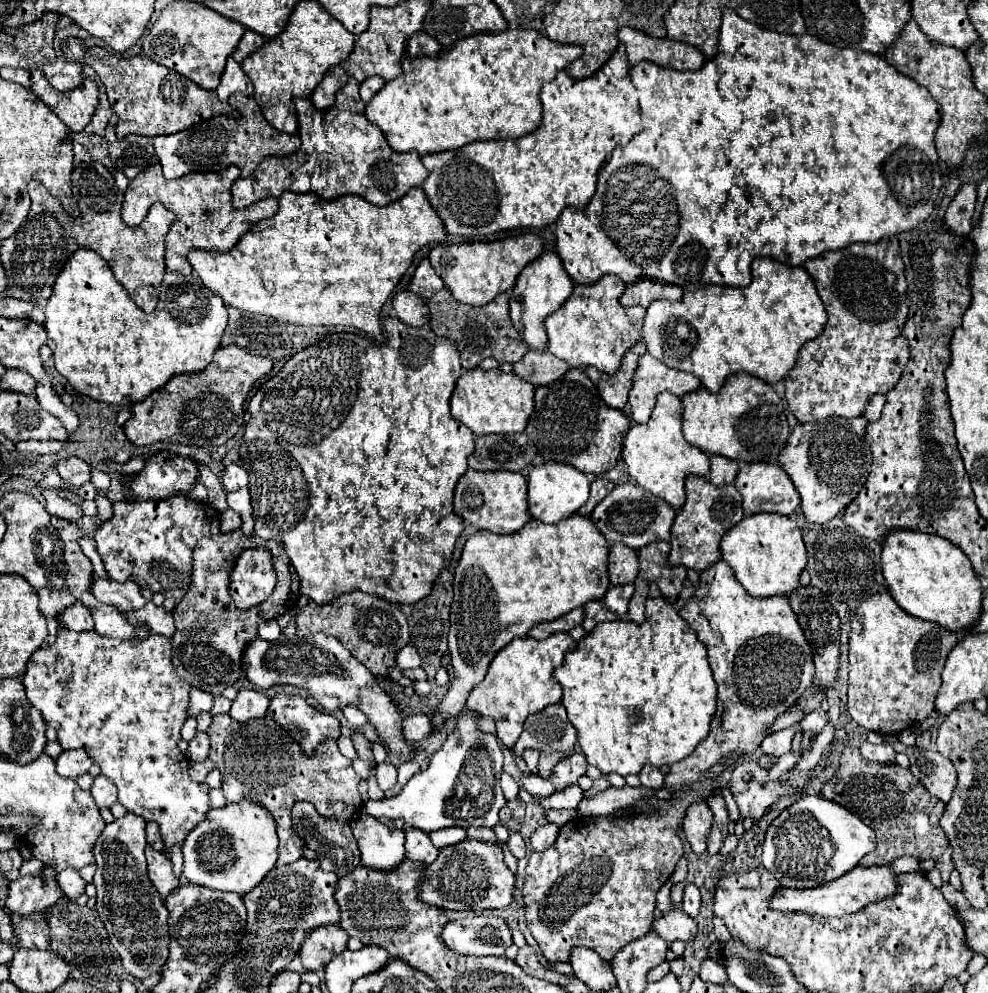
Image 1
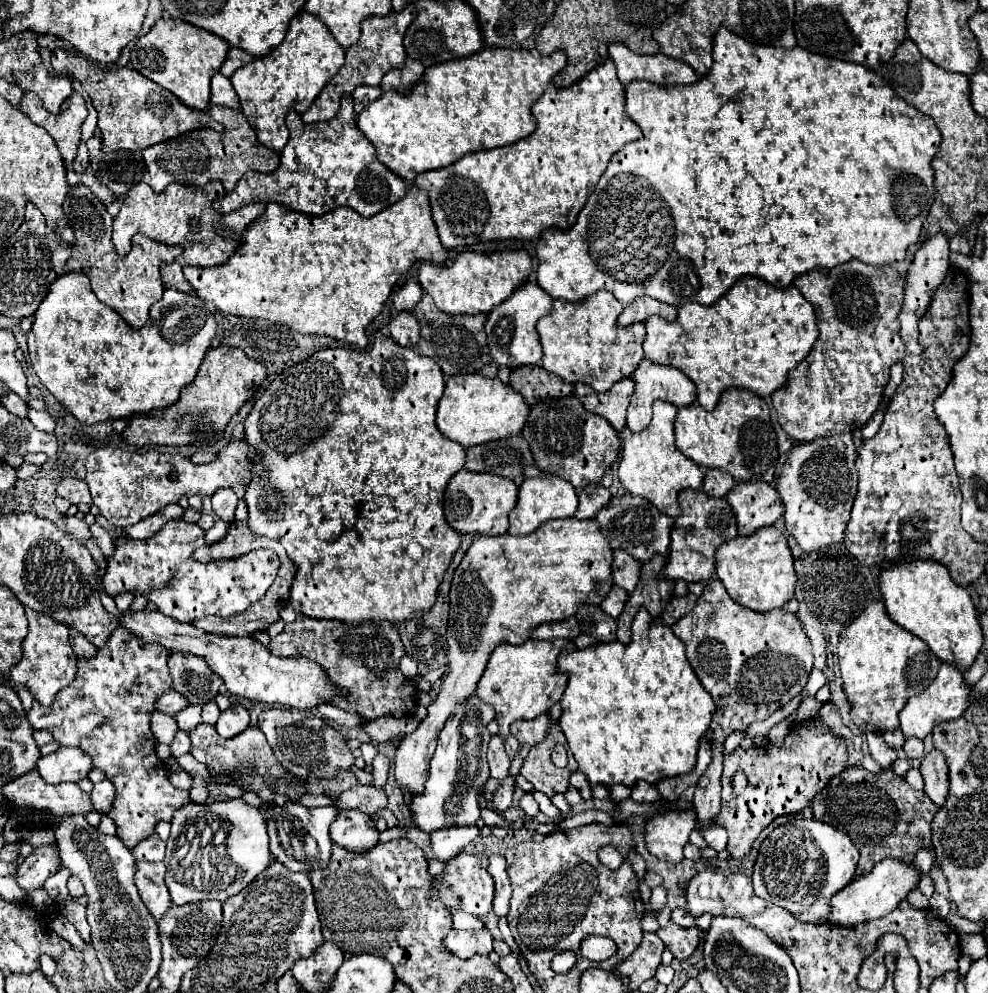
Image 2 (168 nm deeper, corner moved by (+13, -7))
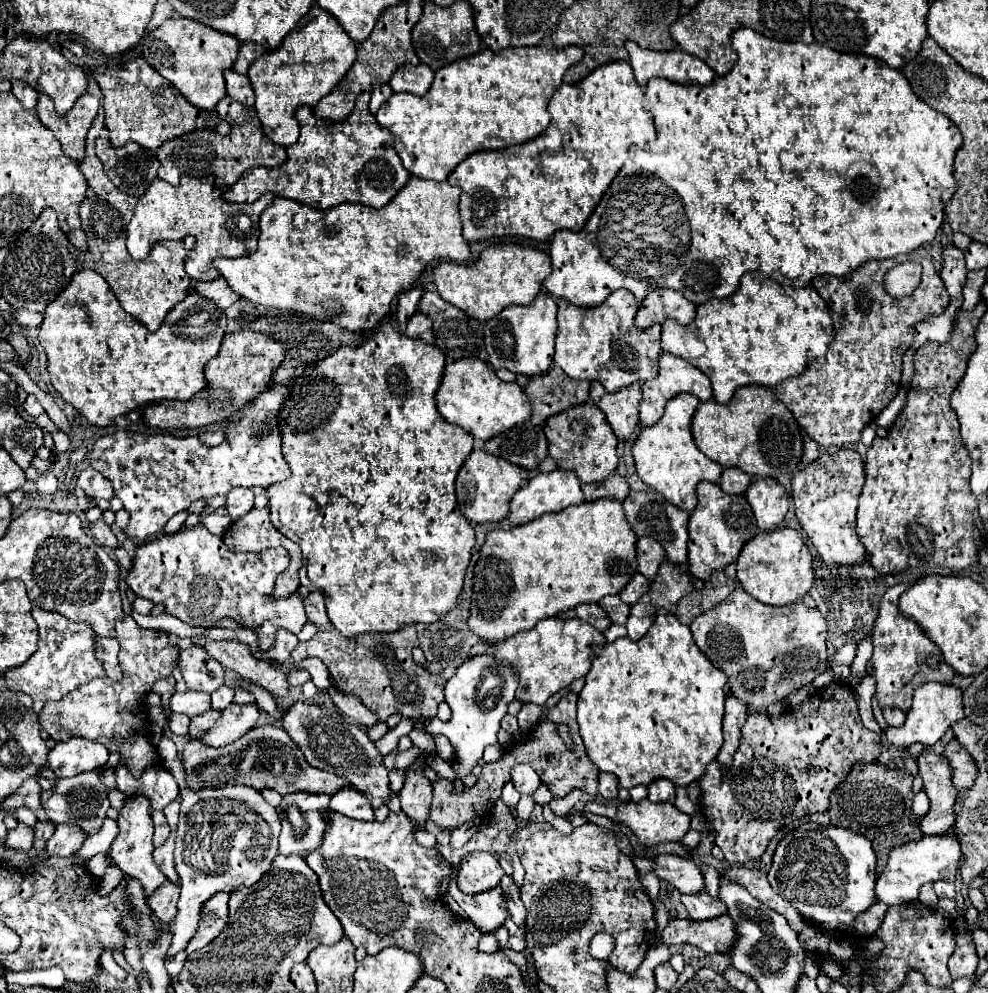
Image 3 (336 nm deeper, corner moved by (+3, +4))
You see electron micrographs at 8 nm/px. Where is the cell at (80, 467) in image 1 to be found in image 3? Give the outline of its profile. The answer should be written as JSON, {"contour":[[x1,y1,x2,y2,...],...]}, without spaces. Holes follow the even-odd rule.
{"contour":[[86,468,84,472,78,474,76,486,82,488,88,498,106,498,106,500,110,500,114,496,112,484,100,472,96,472,92,468]]}

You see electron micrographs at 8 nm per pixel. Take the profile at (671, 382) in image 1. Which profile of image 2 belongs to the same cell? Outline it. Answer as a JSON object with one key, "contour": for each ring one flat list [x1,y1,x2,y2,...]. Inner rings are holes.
{"contour":[[642,359,640,367,636,369,634,373,634,395,632,395,632,401,628,405,628,417,626,417,626,423,628,423,628,429,632,433,638,433,642,429,646,429,650,425,650,419,652,419,652,403,656,399,662,399,662,401,668,401,676,407,688,407,696,401,696,385,678,369,674,367,666,367,666,365,654,365,652,361,646,361]]}

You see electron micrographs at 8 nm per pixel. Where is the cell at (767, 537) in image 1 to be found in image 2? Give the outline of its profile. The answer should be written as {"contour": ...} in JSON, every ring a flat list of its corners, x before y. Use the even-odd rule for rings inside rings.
{"contour":[[764,527,750,537,736,537,734,541,722,543,716,551,716,575,728,595,752,611,772,611,784,607,794,597,794,559,786,537,774,527]]}

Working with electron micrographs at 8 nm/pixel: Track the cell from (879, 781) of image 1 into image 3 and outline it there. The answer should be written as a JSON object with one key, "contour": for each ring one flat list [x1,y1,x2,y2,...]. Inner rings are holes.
{"contour":[[858,762,858,764,852,766,852,772,848,774,848,778,844,782,840,782,836,786,836,790,830,794,828,814,830,814,832,824,850,828,852,832,858,832,858,834,866,836,872,842,876,858,878,858,876,872,880,874,884,870,888,854,894,846,900,846,900,844,922,838,920,824,912,820,912,798,914,798,914,794,912,794,912,776,906,770,890,770,888,766,884,766,880,762]]}

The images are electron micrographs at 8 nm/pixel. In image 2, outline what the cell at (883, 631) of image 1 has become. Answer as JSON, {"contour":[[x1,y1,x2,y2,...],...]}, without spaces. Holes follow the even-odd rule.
{"contour":[[882,601,870,603,852,625,842,629,838,655,844,691,852,705,850,715,864,733,898,729,898,713,906,701,922,693,940,669,940,661,930,653,928,645,896,625]]}

